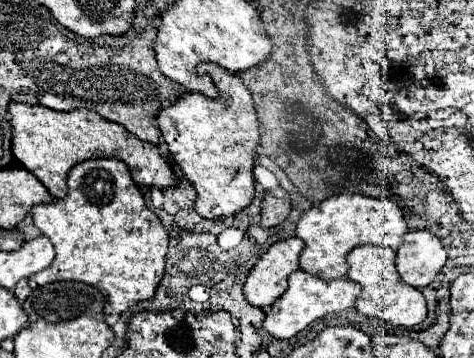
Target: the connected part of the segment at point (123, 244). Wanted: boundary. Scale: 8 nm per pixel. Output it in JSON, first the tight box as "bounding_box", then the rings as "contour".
{"bounding_box":[29,158,169,314],"contour":[[[91,158],[75,164],[67,176],[69,192],[65,198],[51,204],[37,204],[29,210],[35,226],[53,242],[55,260],[41,272],[29,278],[31,288],[45,286],[47,282],[77,280],[95,286],[105,296],[105,314],[121,314],[139,300],[149,300],[155,294],[165,270],[165,254],[169,234],[159,216],[145,206],[139,186],[133,182],[129,168],[119,158]]]}

